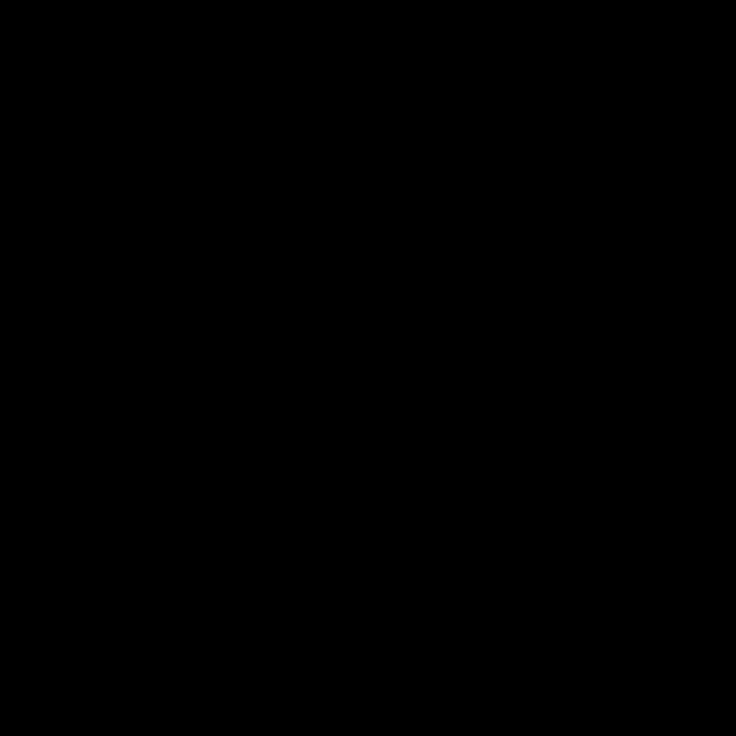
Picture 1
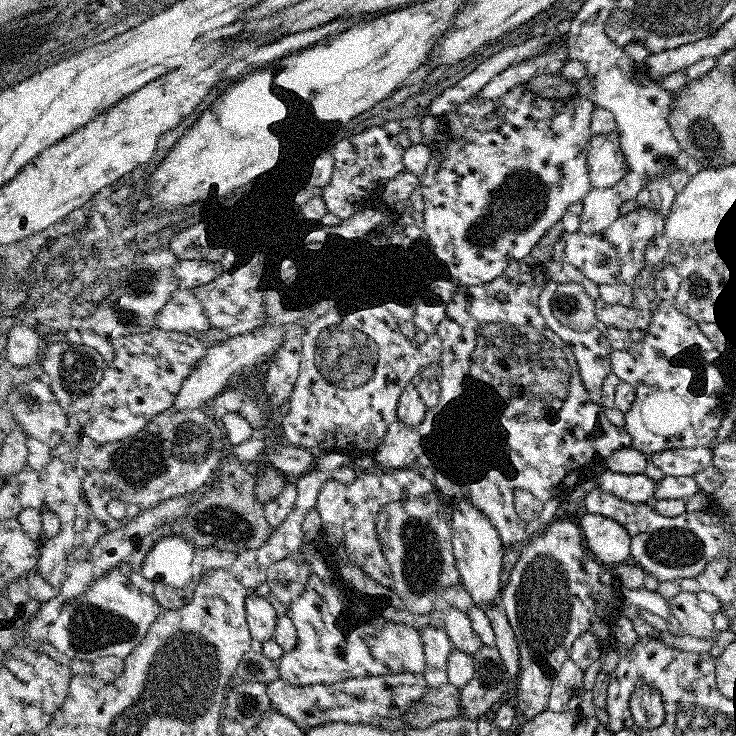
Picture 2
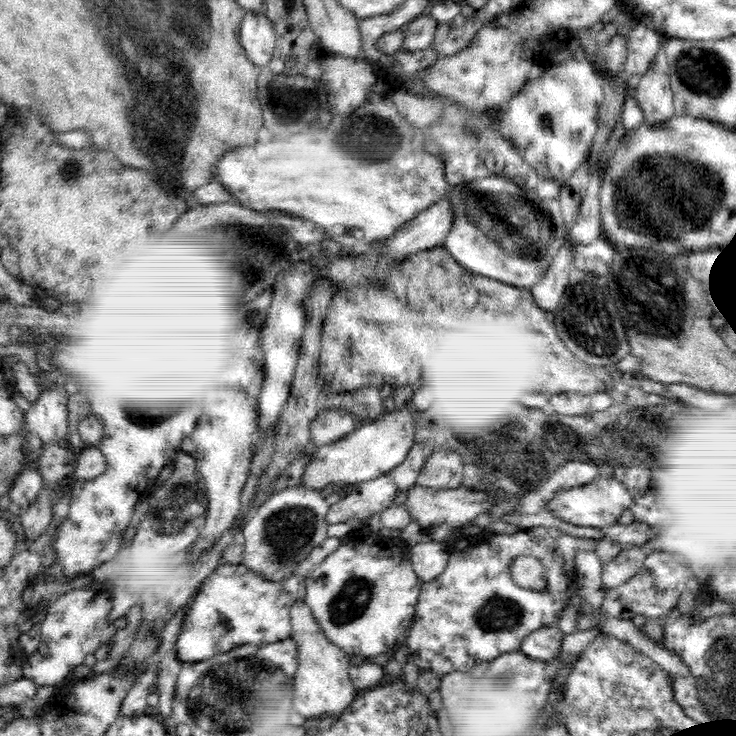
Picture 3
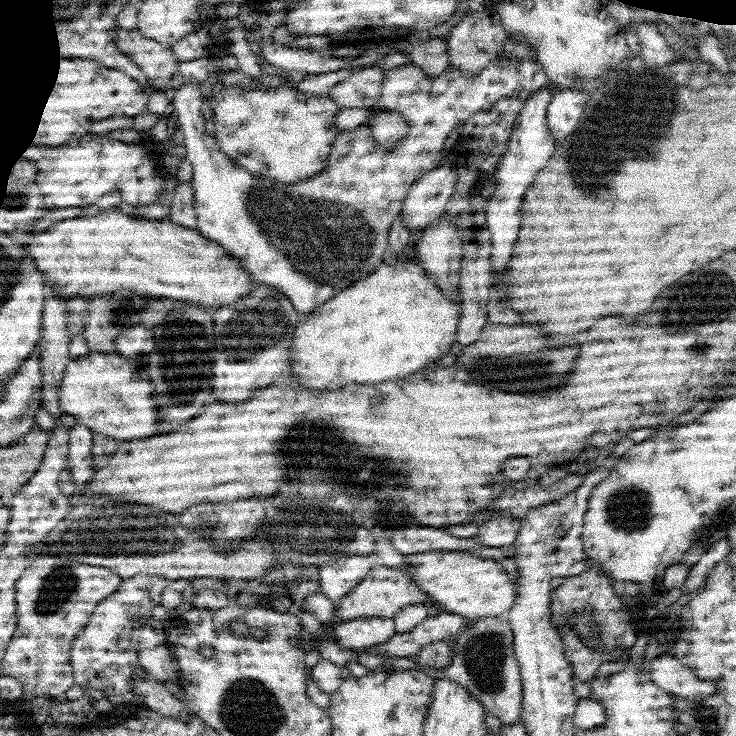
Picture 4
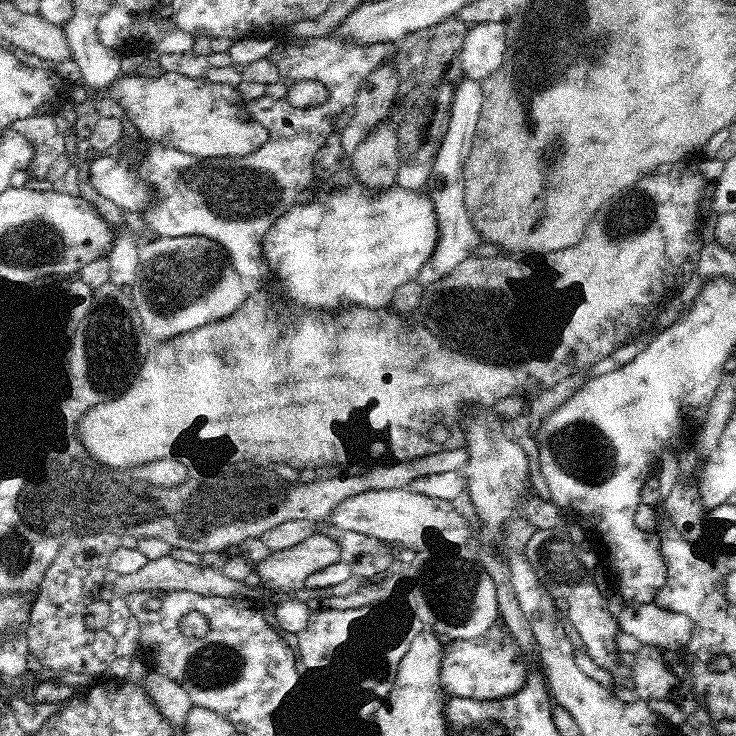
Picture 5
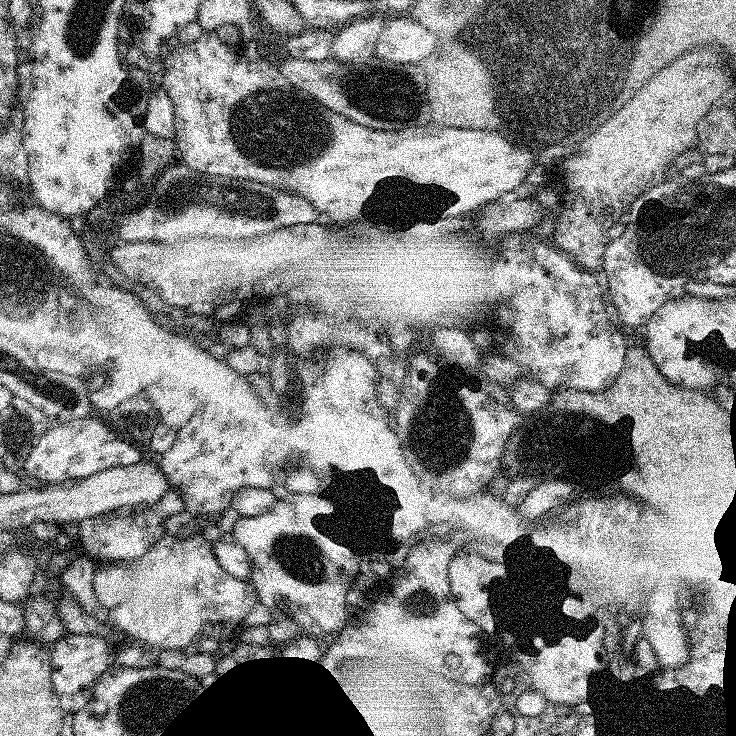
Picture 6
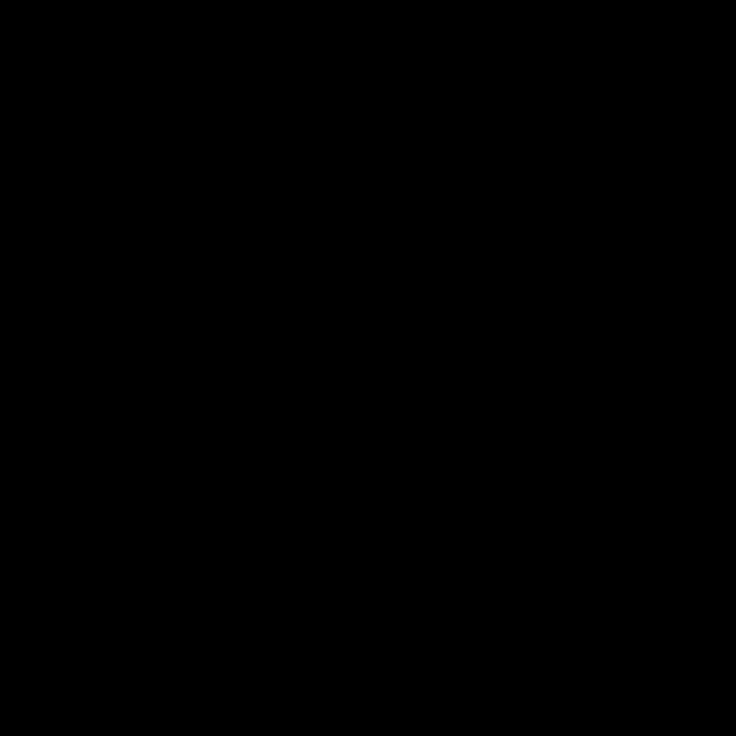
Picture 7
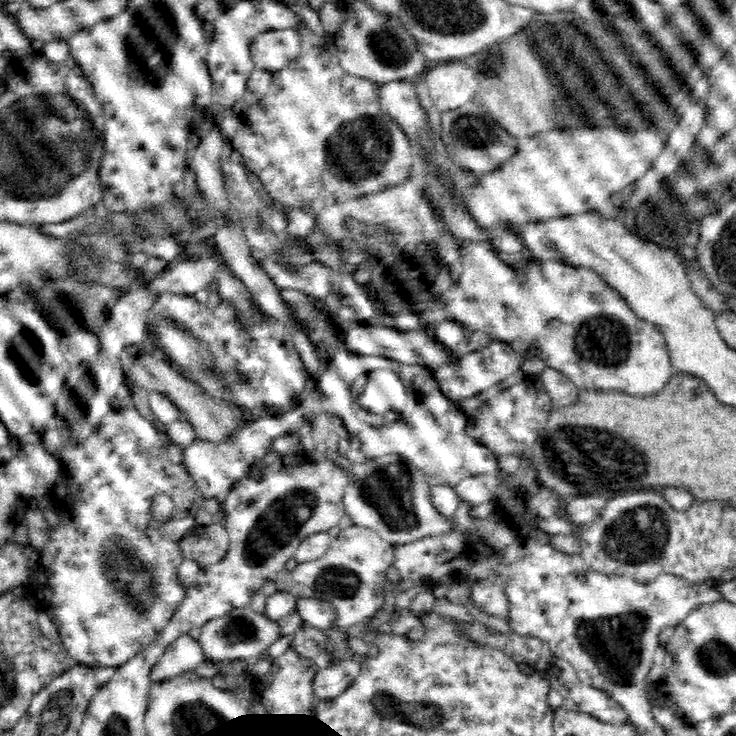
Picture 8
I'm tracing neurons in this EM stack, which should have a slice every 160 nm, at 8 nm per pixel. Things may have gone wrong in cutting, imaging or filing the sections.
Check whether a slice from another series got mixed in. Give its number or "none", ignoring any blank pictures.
2

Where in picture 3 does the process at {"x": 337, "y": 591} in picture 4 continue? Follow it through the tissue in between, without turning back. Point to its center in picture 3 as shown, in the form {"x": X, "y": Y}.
{"x": 443, "y": 471}

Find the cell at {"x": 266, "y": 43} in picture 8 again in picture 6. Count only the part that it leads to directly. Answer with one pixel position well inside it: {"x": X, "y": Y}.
{"x": 233, "y": 7}

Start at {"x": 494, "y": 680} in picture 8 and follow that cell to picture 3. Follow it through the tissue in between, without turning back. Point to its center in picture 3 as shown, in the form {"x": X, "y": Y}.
{"x": 242, "y": 694}

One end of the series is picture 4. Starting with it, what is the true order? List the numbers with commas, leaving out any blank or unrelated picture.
4, 5, 3, 6, 8

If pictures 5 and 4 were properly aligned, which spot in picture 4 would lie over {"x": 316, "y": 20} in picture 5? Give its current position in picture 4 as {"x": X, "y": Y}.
{"x": 423, "y": 47}

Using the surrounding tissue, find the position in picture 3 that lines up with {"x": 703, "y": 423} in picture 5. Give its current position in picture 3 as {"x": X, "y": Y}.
{"x": 16, "y": 383}

